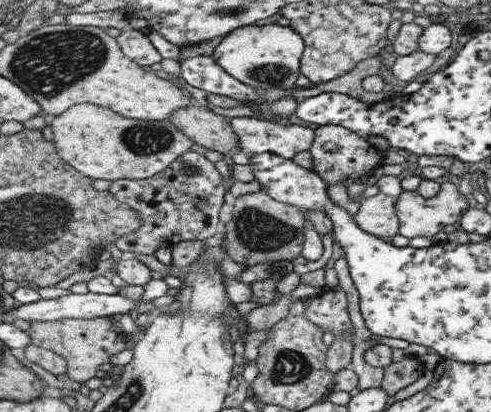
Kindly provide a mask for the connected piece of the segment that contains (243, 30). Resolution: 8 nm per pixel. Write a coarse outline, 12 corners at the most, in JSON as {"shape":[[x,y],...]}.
{"shape":[[290,25],[235,28],[212,58],[256,89],[290,90],[303,38]]}

